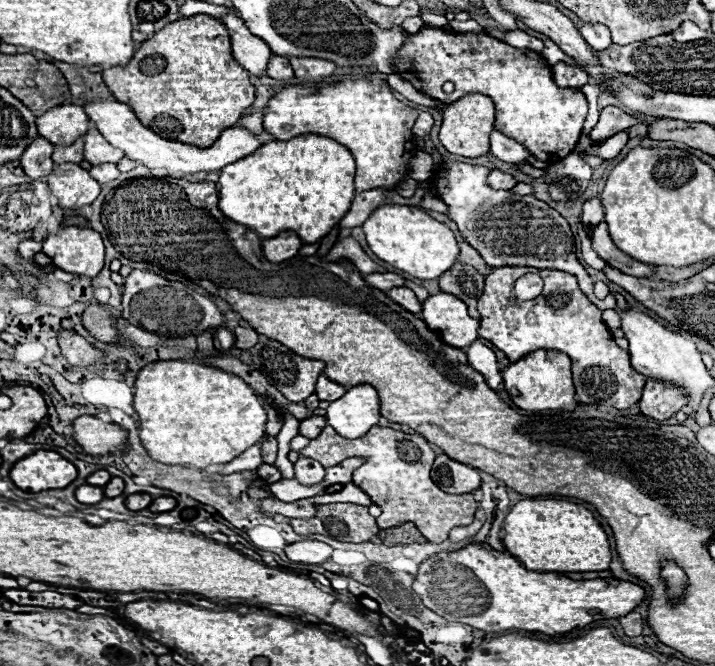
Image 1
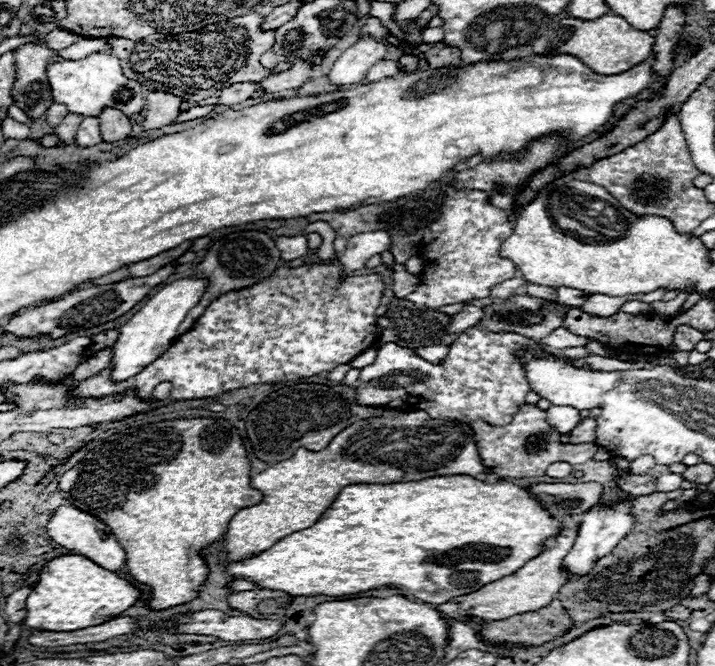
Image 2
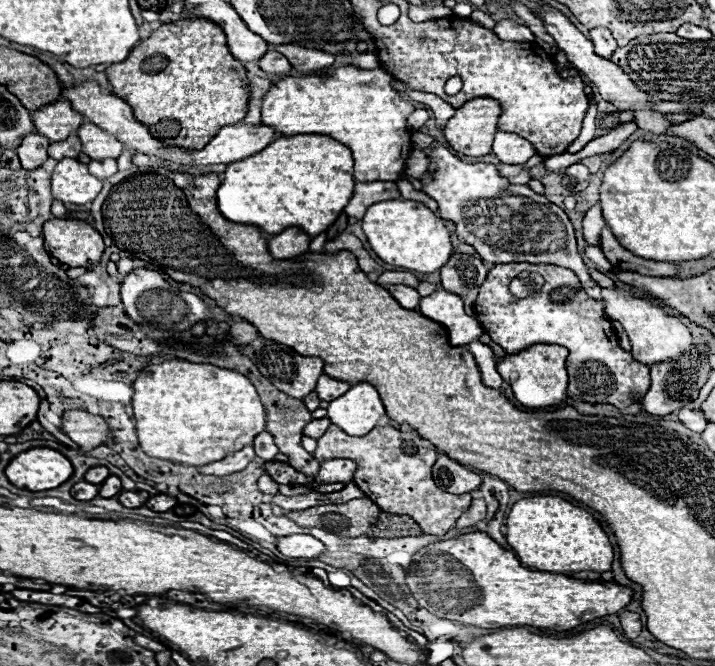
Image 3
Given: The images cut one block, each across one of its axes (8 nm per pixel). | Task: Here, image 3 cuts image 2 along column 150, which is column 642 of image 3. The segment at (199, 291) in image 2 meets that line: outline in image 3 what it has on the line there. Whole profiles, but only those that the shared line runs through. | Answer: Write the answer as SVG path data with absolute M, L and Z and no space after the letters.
M602 288L602 302L604 302L604 312L612 318L618 320L626 334L632 340L632 356L642 362L642 364L656 364L664 360L680 360L684 352L692 350L692 336L688 328L680 322L680 316L668 314L660 304L648 298L638 298L626 290L620 288Z

